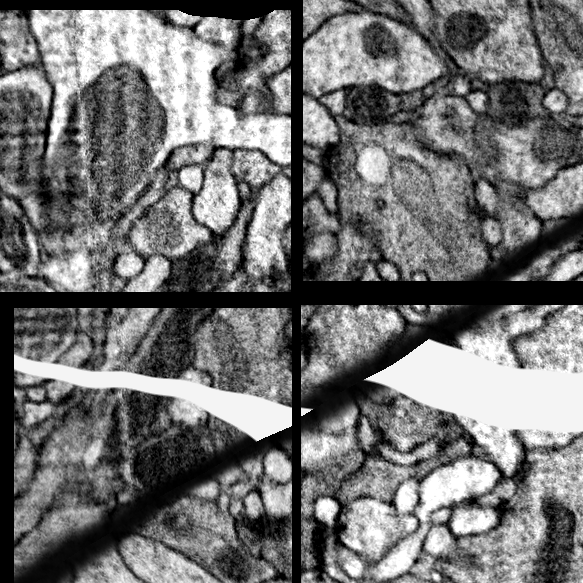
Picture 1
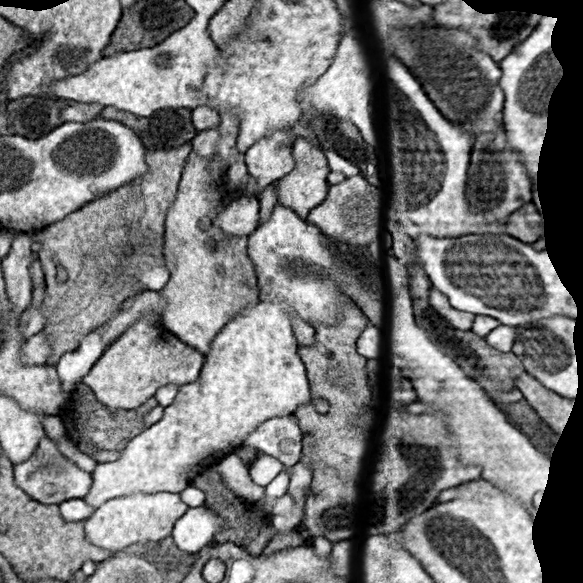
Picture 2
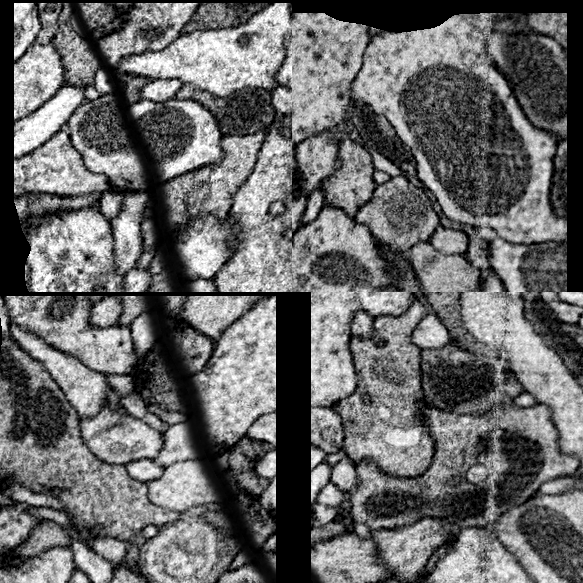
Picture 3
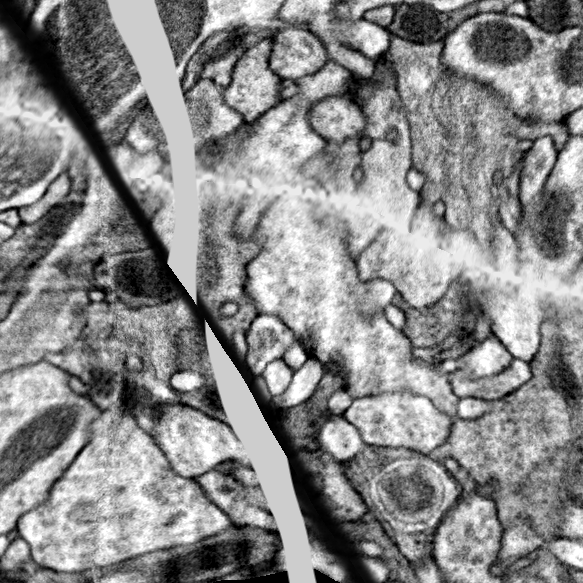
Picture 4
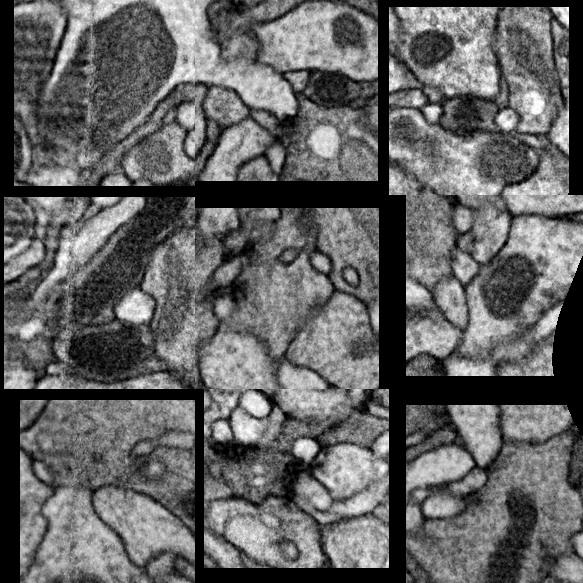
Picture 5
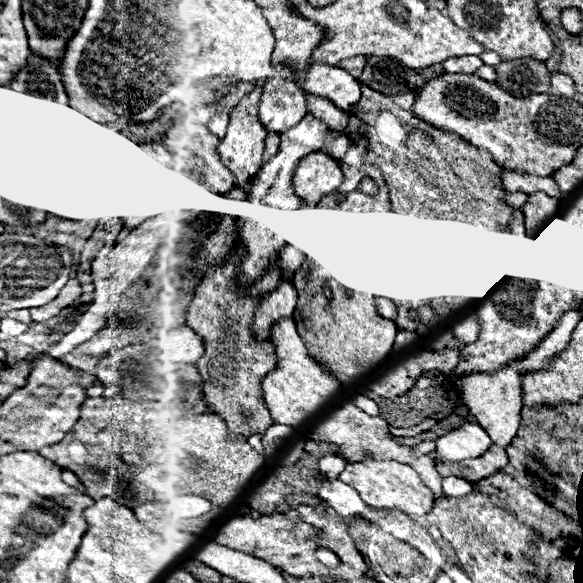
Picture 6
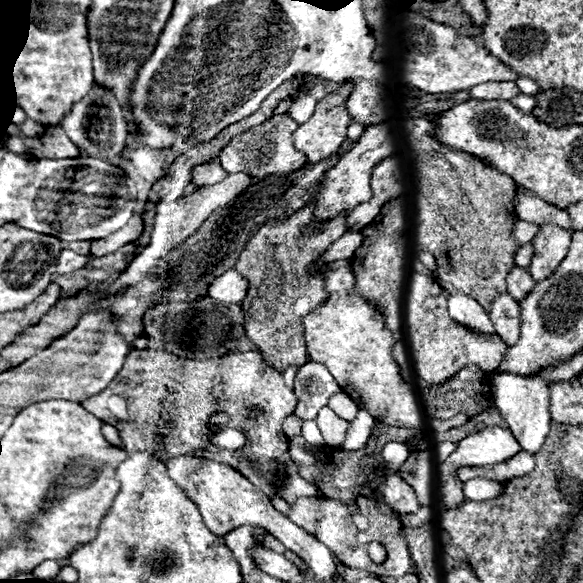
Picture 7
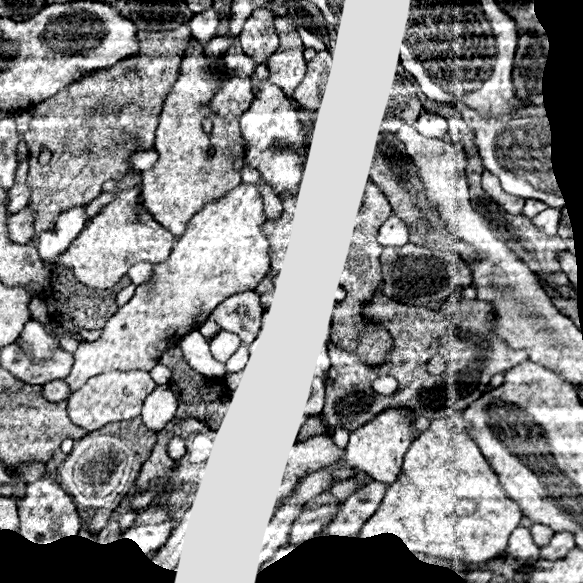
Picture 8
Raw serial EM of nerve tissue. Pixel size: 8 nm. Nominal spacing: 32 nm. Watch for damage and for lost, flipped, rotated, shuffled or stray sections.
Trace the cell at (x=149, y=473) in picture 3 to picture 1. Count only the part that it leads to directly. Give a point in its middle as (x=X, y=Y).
(x=467, y=518)

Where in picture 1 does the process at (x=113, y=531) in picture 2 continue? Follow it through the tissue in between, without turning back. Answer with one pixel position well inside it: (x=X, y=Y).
(x=366, y=527)

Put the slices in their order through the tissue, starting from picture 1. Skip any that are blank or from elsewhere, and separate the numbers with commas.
1, 5, 7, 6, 4, 8, 2, 3

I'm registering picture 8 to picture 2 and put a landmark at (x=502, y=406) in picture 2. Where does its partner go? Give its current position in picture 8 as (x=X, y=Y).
(x=549, y=289)

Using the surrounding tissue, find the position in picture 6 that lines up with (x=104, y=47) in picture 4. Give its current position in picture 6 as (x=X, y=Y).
(x=152, y=38)

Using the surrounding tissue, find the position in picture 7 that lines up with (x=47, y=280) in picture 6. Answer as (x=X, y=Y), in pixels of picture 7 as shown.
(x=113, y=210)

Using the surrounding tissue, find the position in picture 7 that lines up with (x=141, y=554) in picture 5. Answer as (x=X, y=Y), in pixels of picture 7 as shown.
(x=220, y=522)

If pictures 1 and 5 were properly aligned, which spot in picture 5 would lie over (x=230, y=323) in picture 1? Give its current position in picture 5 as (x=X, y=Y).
(x=181, y=251)

